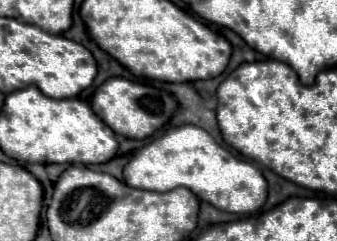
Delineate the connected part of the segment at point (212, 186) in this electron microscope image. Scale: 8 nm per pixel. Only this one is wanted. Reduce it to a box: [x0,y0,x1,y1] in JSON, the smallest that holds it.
[124,124,268,214]

